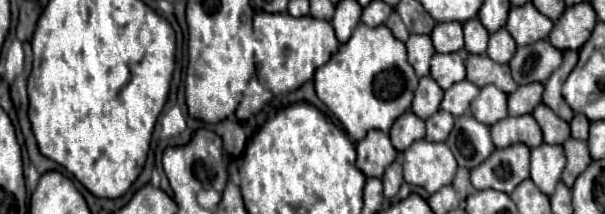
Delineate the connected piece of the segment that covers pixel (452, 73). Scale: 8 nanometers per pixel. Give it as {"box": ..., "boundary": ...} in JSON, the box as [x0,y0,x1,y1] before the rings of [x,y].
{"box":[431,53,465,89],"boundary":[[[435,53],[431,59],[431,77],[439,83],[441,89],[449,89],[451,85],[465,79],[465,59],[461,53],[441,55]]]}

